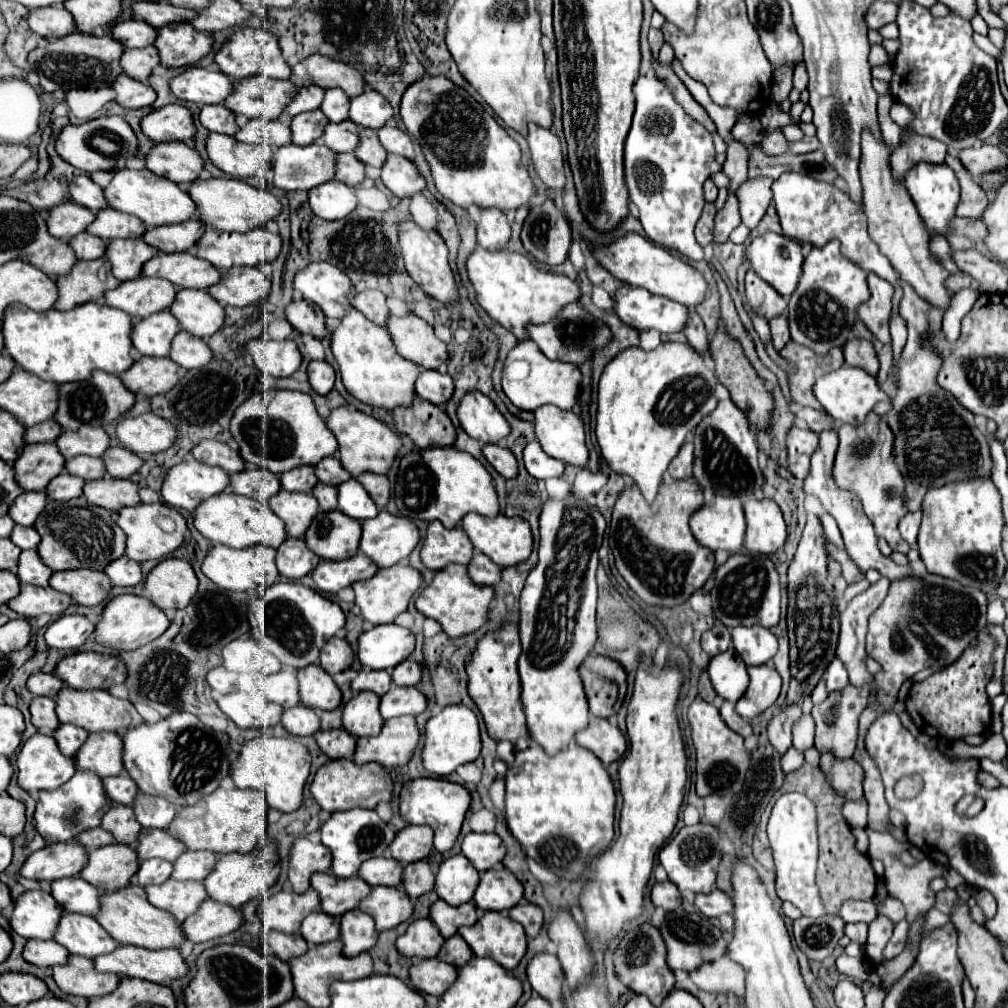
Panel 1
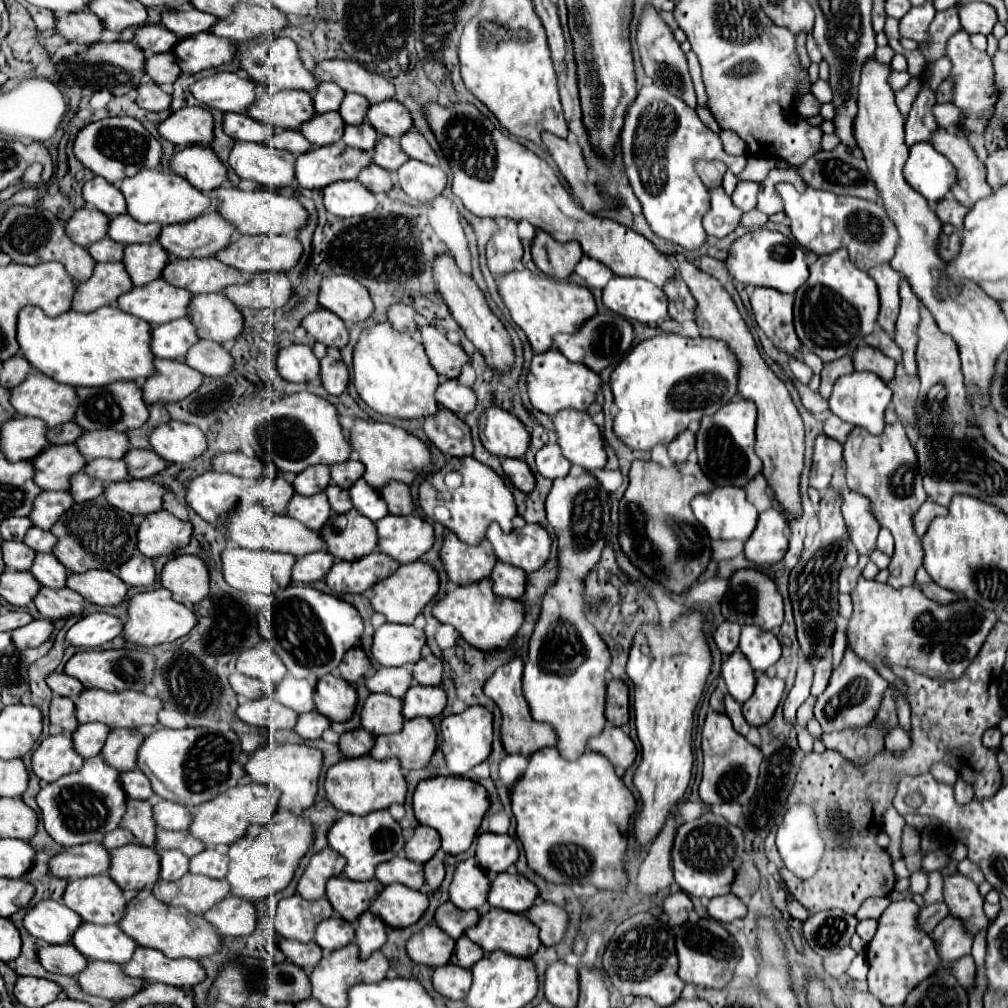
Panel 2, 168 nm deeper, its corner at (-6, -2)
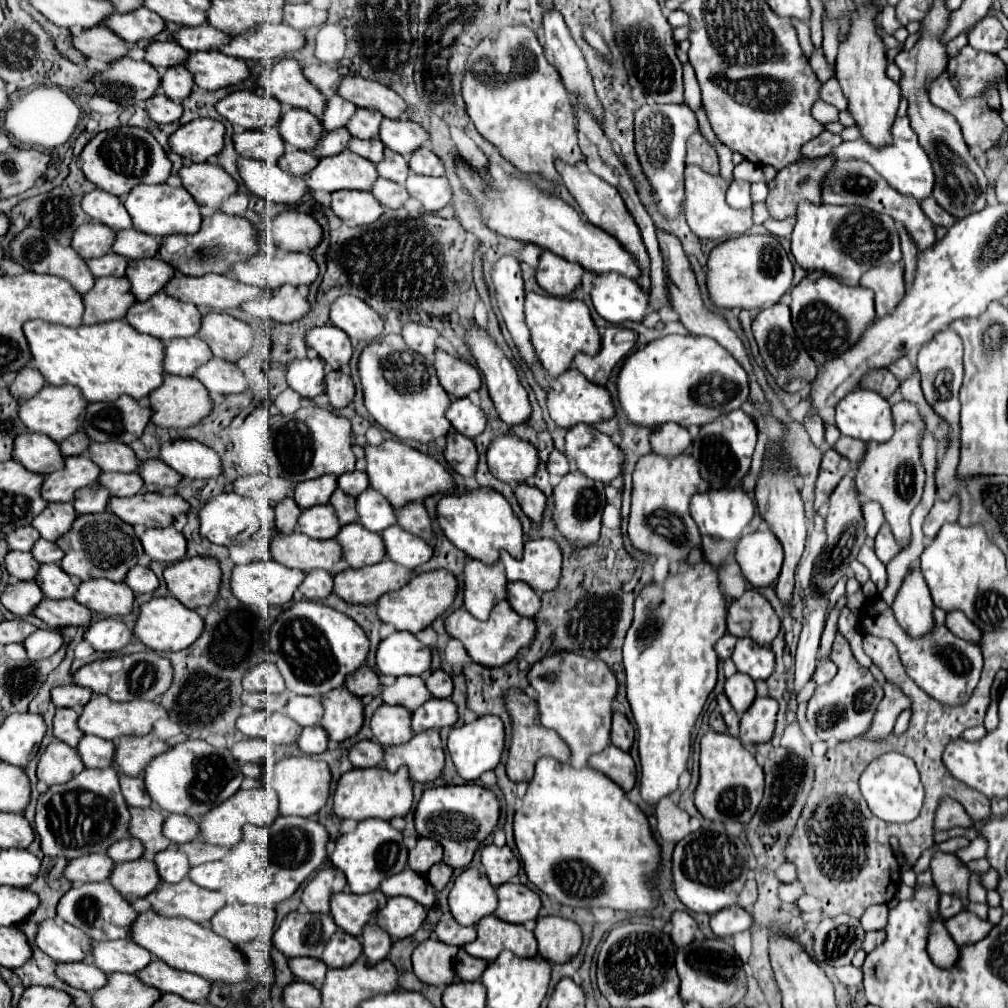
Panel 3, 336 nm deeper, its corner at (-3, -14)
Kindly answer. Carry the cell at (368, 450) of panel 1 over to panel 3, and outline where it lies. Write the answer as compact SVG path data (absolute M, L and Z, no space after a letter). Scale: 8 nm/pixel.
M386 440L380 446L366 444L366 474L370 478L370 486L386 496L396 510L402 510L406 502L426 500L434 494L450 494L456 490L456 482L452 474L438 464L432 456L422 454L400 440Z

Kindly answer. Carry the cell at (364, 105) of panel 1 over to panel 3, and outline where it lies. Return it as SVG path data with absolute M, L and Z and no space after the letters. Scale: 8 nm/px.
M384 118L378 136L386 148L390 148L402 156L408 156L418 146L422 146L424 142L430 140L430 134L418 122L412 122L408 118L402 118L402 120Z

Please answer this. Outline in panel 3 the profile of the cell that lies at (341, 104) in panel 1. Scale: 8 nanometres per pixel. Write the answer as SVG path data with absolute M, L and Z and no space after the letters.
M358 108L356 114L350 118L350 122L346 124L346 128L350 130L350 134L354 138L376 138L382 118L384 116L380 112L376 112L376 110Z

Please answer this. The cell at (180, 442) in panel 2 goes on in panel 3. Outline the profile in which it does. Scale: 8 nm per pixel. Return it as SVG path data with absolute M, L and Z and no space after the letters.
M174 440L164 442L160 460L170 464L176 472L186 478L214 478L222 474L222 460L218 452L202 446L196 440Z

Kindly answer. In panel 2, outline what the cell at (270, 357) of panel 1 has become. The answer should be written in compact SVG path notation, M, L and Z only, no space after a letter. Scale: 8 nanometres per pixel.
M291 344L279 350L277 370L287 382L311 382L319 376L319 360L305 344Z

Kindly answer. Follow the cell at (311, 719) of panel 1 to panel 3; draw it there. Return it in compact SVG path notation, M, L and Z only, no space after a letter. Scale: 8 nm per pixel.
M308 726L298 738L298 746L304 754L322 754L328 748L328 732L322 726Z

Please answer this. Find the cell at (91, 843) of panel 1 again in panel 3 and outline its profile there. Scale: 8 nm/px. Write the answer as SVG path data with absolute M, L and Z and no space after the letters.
M124 838L118 844L112 844L108 848L108 856L118 864L118 862L130 862L130 860L138 860L144 856L142 850L142 842L134 840L134 838Z

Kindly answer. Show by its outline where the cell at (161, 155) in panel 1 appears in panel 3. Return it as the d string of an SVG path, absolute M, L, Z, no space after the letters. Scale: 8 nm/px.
M208 162L186 164L178 174L182 178L182 186L200 206L220 208L222 202L238 190L236 180L228 172Z

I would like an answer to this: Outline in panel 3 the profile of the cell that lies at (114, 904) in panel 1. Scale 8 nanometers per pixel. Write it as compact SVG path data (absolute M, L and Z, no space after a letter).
M152 910L142 912L132 926L130 938L160 960L164 960L168 966L198 974L210 982L238 984L250 978L250 966L246 956L234 944L230 944L230 940L218 936L212 928L196 924L188 918L166 918Z

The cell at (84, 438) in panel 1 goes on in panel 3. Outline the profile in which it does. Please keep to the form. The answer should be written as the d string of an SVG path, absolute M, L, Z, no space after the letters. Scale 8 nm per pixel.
M92 442L90 458L102 468L102 472L136 472L140 466L134 450L122 442Z

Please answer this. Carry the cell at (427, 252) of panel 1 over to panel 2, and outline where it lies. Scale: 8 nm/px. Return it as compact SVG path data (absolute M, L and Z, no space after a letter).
M441 254L433 262L433 280L437 284L437 290L441 290L441 296L443 296L445 304L449 306L453 318L463 328L465 336L475 344L475 348L485 356L487 364L497 372L509 370L511 368L509 364L513 364L513 350L511 350L509 334L503 328L503 324L499 322L499 318L489 310L485 296L481 294L481 290L473 282L473 278L463 274L451 256Z

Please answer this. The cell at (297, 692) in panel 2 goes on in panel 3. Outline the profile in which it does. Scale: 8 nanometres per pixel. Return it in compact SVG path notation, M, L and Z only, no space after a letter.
M292 694L284 712L300 726L316 726L322 720L320 696L296 696Z

